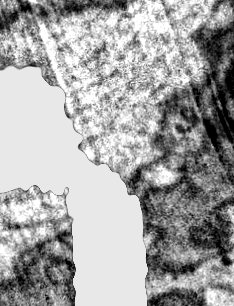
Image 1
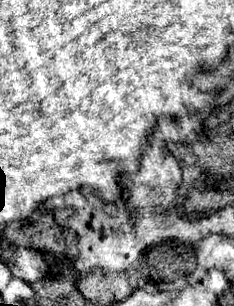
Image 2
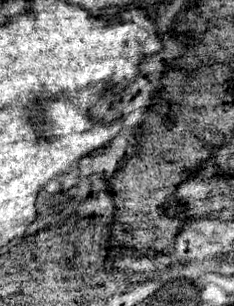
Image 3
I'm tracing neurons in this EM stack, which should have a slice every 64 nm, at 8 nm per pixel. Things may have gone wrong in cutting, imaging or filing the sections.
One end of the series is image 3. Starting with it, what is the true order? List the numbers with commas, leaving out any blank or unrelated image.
3, 1, 2

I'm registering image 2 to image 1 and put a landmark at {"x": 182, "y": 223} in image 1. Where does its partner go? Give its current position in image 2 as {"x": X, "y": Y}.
{"x": 194, "y": 172}

